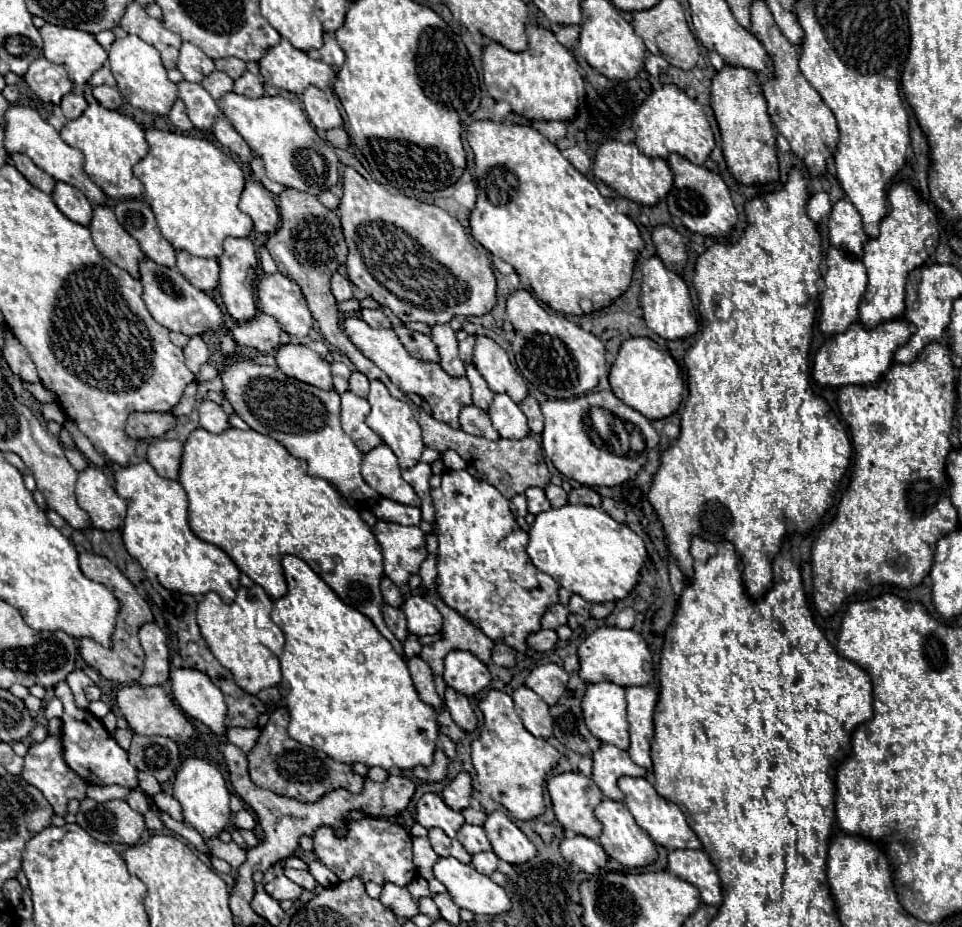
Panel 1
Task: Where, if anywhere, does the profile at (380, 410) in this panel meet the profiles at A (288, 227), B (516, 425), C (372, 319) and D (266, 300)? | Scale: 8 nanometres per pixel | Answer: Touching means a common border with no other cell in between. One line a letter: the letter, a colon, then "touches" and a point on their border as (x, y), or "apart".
A: touches (390, 390)
B: apart
C: apart
D: apart

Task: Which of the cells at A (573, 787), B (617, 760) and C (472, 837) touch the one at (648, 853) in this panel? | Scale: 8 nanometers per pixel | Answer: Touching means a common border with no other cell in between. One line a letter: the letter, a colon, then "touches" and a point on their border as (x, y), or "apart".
A: touches (599, 819)
B: touches (613, 799)
C: apart

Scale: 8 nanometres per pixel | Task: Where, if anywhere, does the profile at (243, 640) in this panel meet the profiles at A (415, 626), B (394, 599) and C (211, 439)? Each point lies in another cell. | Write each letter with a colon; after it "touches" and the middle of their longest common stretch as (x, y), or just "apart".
A: apart
B: apart
C: touches (264, 590)

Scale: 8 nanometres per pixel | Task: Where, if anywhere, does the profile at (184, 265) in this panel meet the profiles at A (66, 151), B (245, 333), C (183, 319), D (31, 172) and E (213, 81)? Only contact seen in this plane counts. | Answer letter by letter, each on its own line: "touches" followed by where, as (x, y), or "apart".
A: apart
B: apart
C: touches (191, 282)
D: apart
E: apart

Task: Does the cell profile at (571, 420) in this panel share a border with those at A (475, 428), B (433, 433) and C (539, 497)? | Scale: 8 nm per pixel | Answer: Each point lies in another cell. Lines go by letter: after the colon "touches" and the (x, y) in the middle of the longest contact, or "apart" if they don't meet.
A: apart
B: touches (544, 455)
C: apart

